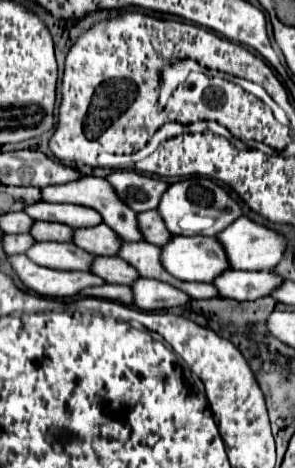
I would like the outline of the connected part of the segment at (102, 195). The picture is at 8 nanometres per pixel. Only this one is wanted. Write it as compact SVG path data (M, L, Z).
M82 176L82 178L68 182L68 184L46 186L40 190L40 194L42 194L44 202L70 202L70 204L94 208L96 212L100 212L104 224L108 224L122 240L142 240L142 234L140 234L138 222L136 222L136 214L126 204L120 204L120 200L116 200L116 194L112 192L112 188L108 188L108 182L104 178Z

